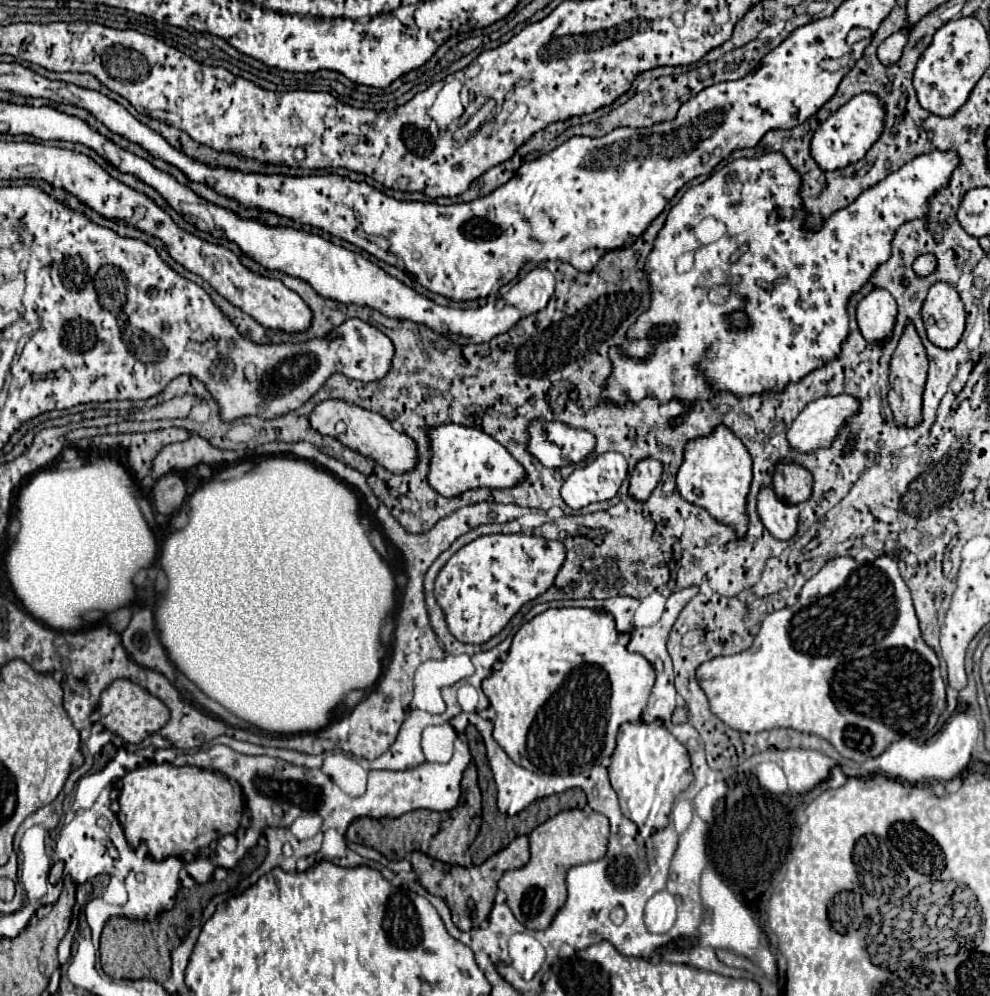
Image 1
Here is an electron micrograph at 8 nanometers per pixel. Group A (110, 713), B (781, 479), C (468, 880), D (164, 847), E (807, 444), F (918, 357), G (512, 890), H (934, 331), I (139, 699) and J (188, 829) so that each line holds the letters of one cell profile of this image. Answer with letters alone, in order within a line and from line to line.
A I
B
C
D J
E
F
G
H

